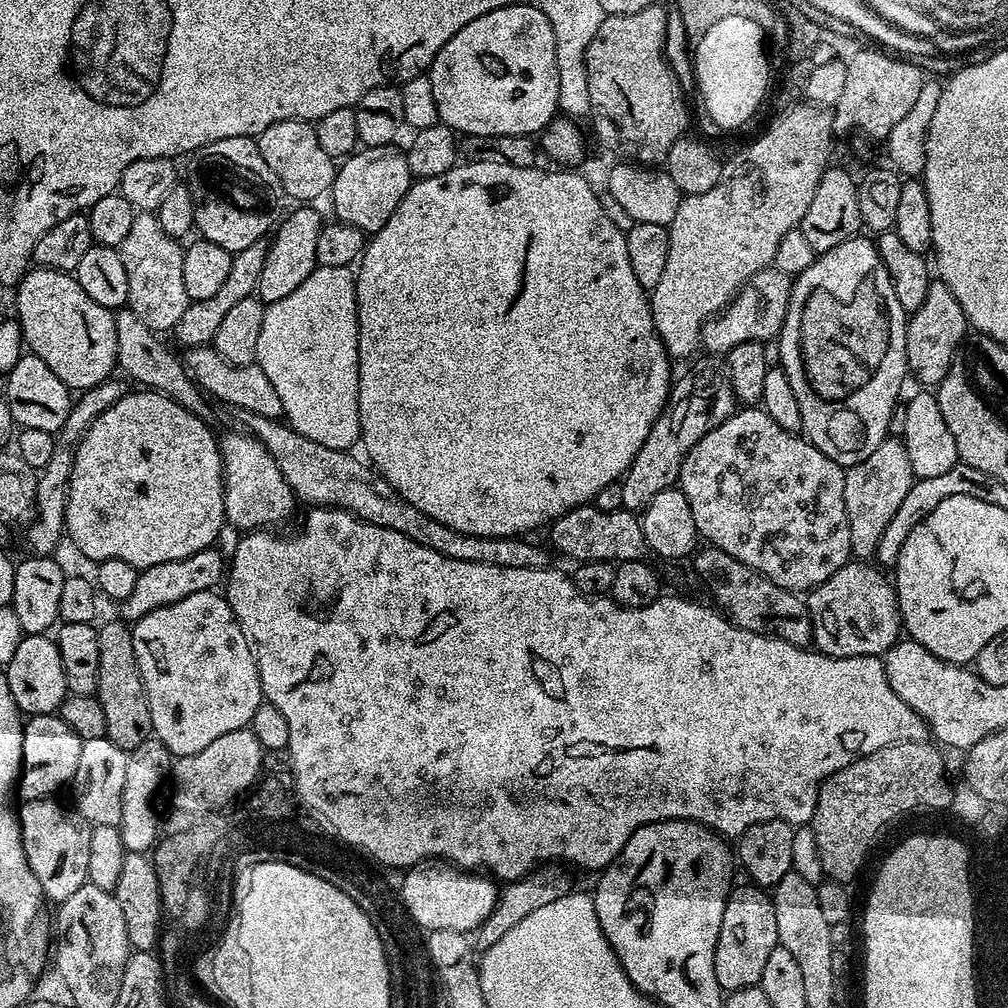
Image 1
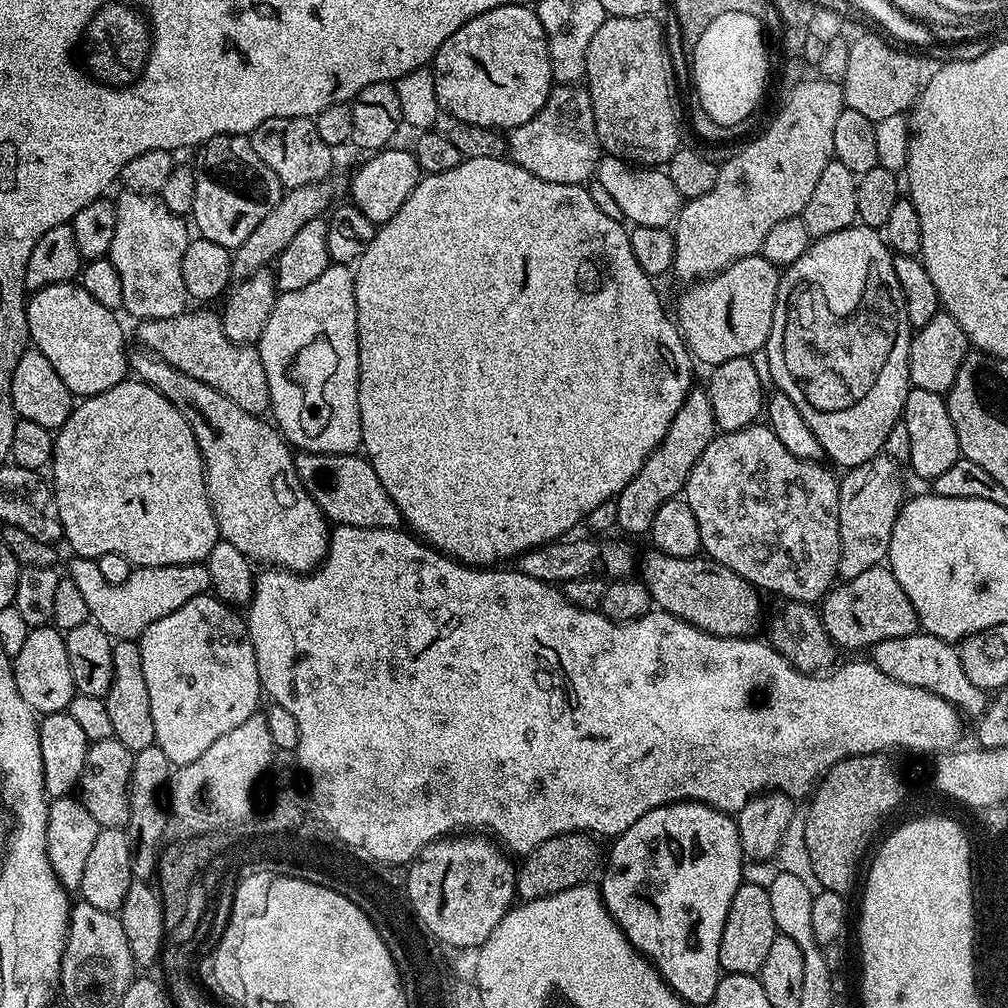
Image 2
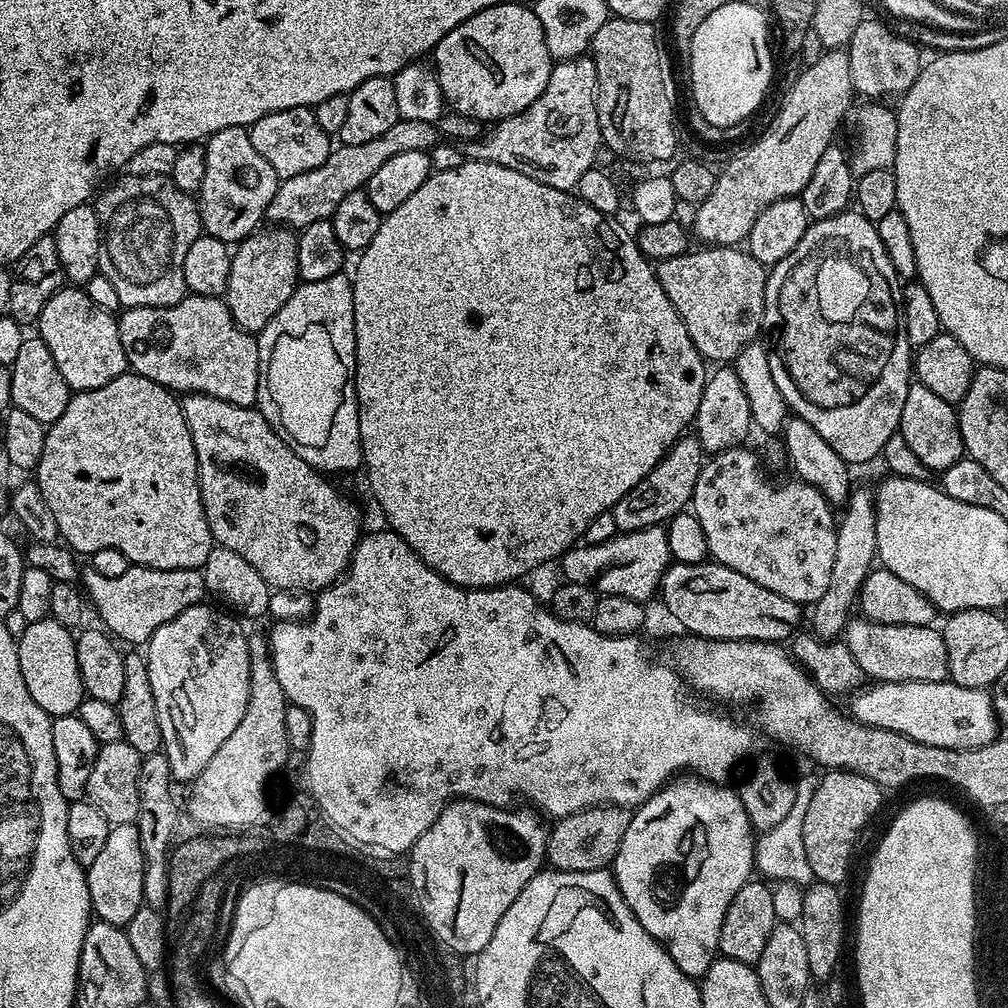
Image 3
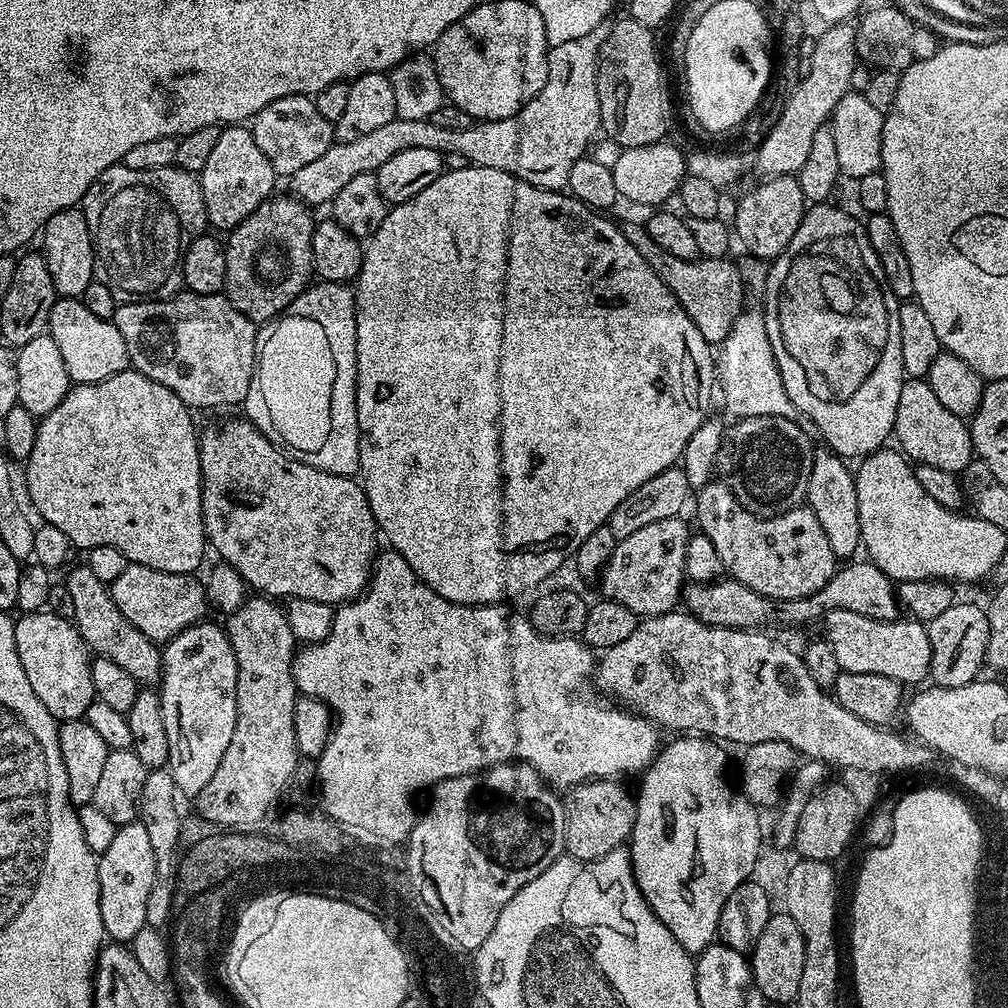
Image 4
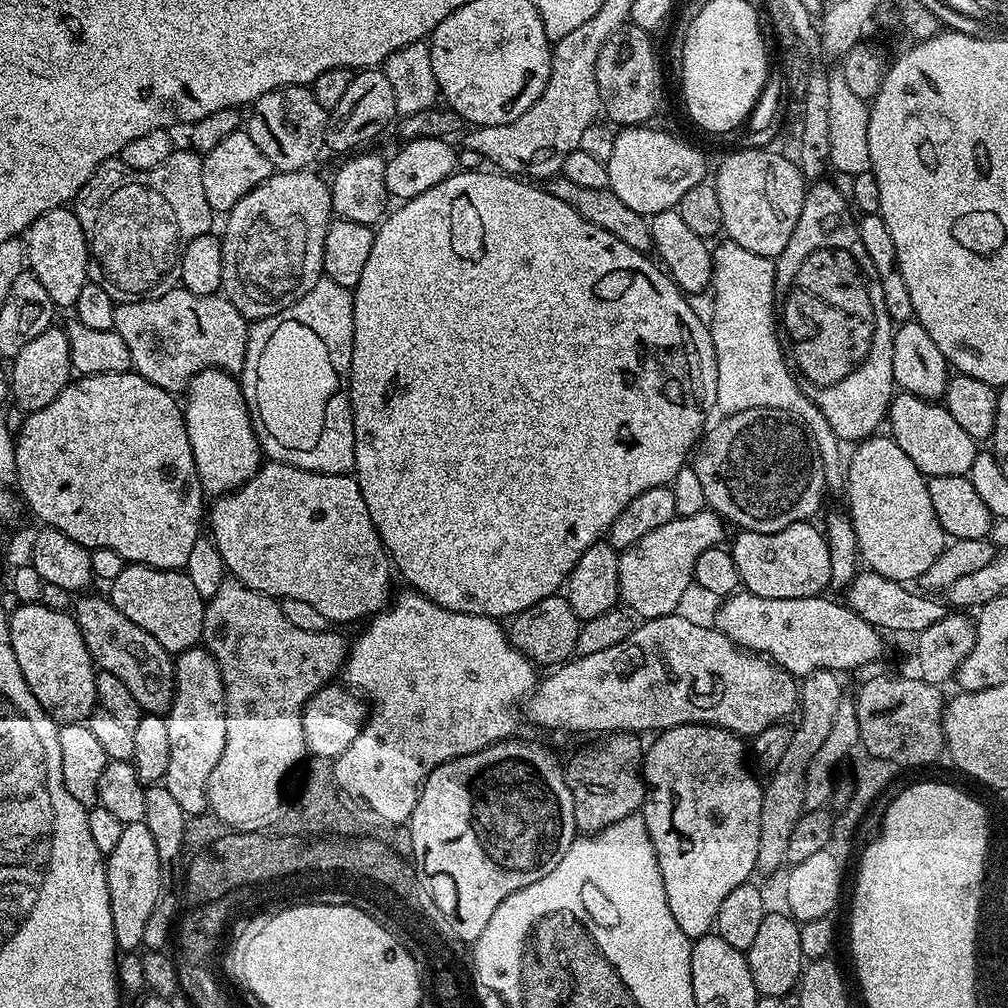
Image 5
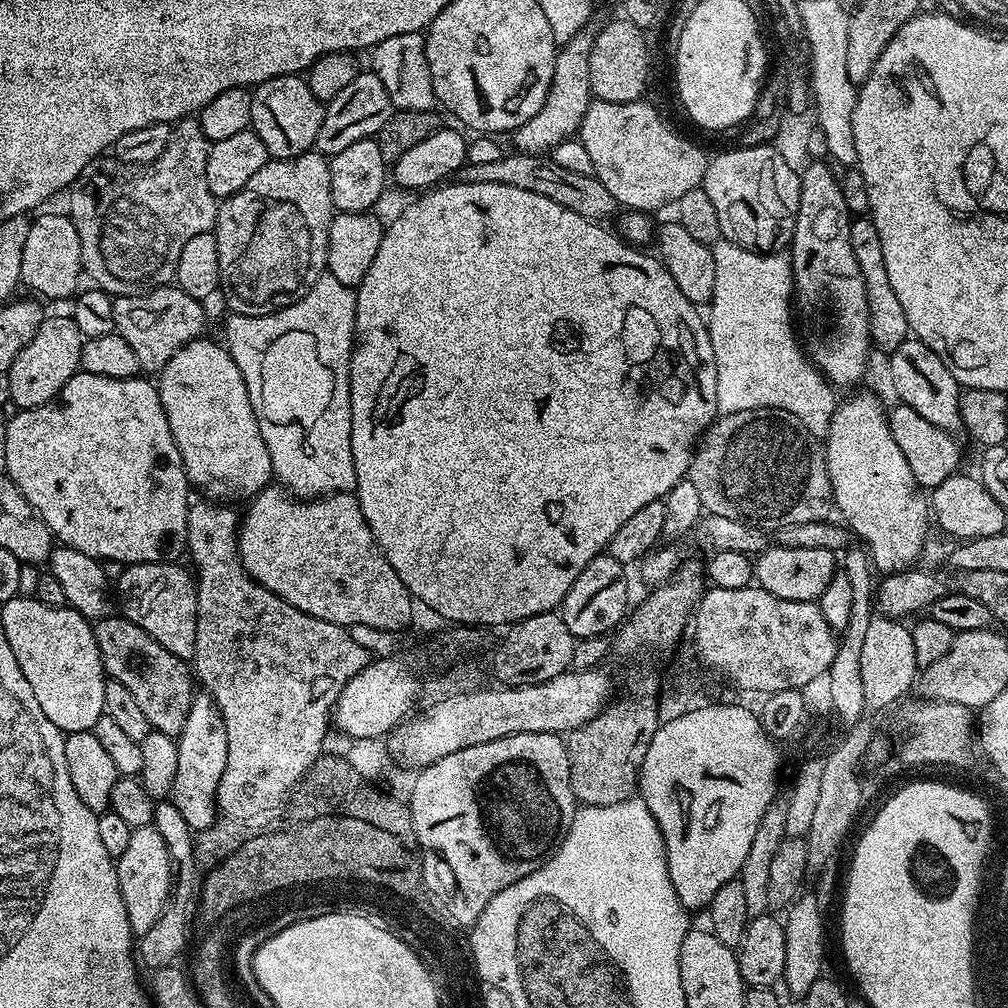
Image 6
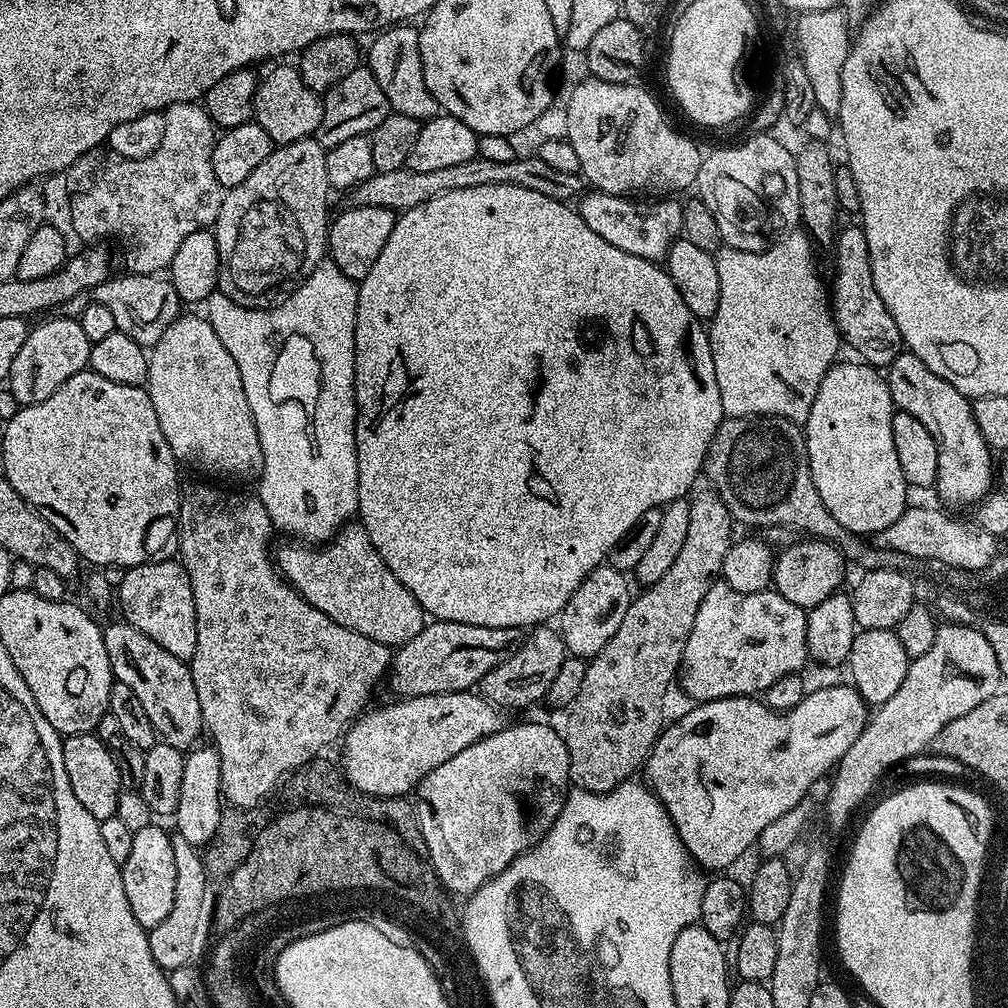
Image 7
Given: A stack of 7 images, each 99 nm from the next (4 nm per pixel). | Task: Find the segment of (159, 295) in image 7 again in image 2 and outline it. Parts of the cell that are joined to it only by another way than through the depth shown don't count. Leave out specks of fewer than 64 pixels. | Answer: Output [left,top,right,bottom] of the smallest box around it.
[135,310,272,417]

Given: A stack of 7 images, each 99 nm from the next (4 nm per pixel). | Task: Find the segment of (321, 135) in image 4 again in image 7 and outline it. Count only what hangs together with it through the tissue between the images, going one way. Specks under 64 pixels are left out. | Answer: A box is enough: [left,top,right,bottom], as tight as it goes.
[252,62,324,145]

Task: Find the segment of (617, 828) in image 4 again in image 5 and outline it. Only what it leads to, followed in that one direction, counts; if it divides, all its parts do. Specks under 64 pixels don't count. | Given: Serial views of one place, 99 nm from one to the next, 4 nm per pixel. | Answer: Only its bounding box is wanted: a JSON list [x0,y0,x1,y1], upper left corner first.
[566,732,645,833]

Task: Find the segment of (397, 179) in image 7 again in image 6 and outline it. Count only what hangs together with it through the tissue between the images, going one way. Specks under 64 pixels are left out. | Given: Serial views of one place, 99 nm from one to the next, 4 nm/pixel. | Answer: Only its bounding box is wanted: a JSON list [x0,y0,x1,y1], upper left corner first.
[458,151,618,222]

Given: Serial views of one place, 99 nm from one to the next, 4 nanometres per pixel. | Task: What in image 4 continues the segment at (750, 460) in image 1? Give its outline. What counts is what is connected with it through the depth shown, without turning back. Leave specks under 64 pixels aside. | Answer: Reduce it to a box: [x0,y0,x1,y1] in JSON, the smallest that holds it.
[695,482,838,600]

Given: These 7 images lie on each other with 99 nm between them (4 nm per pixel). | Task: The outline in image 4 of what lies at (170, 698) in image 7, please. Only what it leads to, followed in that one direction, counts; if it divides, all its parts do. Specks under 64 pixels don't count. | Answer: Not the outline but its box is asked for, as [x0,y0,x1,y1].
[62,562,162,686]

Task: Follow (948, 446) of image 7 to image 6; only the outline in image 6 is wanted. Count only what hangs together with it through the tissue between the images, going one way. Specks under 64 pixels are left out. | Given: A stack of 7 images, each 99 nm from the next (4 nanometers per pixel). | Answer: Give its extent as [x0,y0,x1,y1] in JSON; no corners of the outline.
[887,338,962,434]

